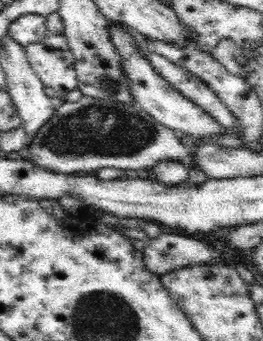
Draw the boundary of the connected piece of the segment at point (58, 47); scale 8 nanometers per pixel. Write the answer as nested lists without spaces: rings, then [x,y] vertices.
[[[49,33],[42,42],[24,49],[28,63],[45,88],[54,88],[55,94],[63,99],[67,92],[77,88],[75,61],[64,34]]]

